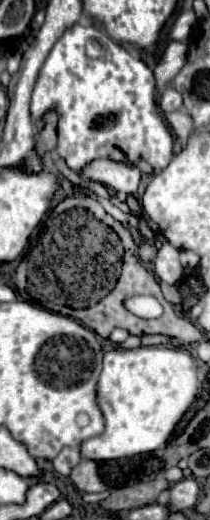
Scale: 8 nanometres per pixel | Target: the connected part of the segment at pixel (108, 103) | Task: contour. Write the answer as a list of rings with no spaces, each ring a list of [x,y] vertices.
[[[74,25],[56,41],[50,55],[46,57],[38,75],[38,83],[34,85],[30,111],[34,125],[40,127],[42,115],[52,105],[56,107],[56,113],[60,115],[56,153],[74,173],[82,173],[82,169],[96,159],[112,159],[130,165],[136,165],[140,159],[144,159],[154,167],[154,171],[162,171],[174,155],[174,137],[162,111],[158,109],[154,89],[156,81],[152,71],[140,59],[136,59],[134,53],[130,53],[120,43],[114,43],[94,25]]]

